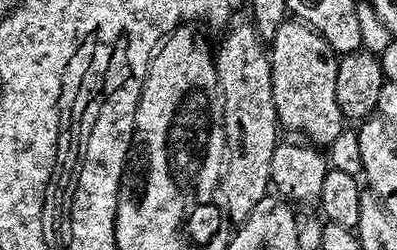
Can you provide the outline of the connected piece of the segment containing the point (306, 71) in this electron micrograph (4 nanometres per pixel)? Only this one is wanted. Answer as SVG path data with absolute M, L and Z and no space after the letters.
M285 19L270 41L271 92L277 122L302 133L309 142L327 145L346 129L346 120L335 97L338 57L318 32L297 19Z

